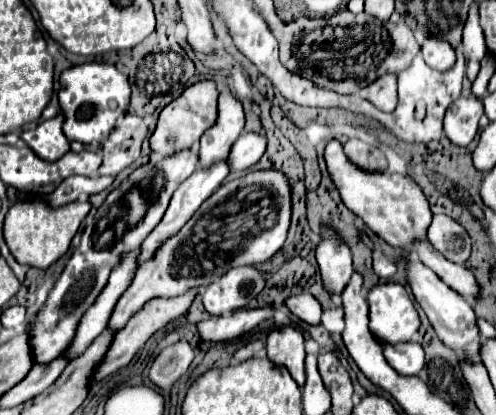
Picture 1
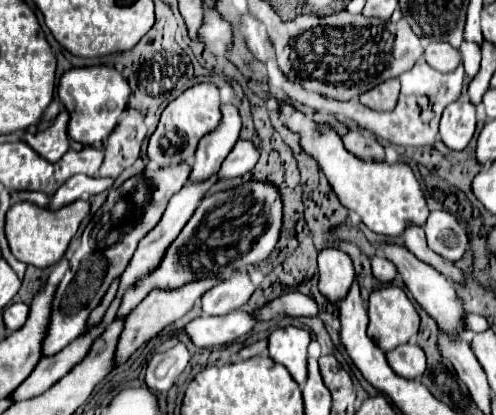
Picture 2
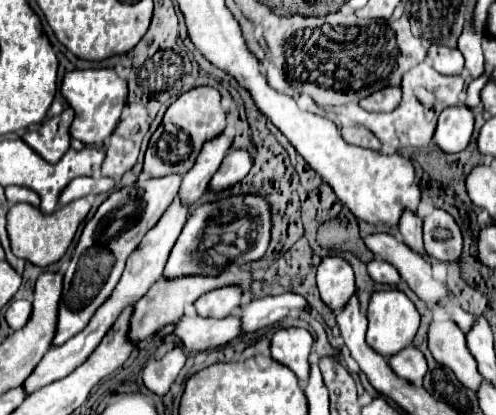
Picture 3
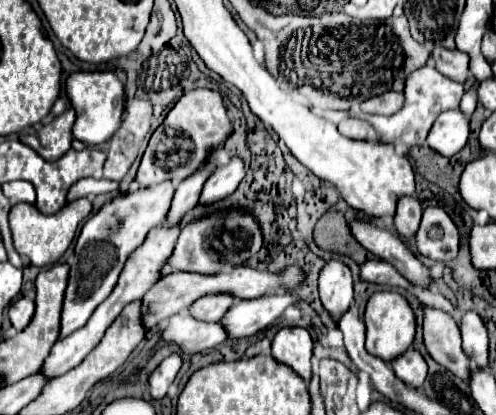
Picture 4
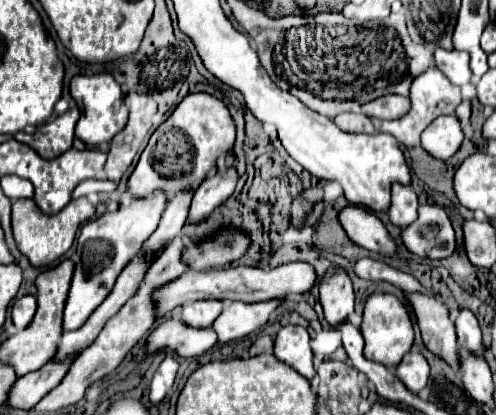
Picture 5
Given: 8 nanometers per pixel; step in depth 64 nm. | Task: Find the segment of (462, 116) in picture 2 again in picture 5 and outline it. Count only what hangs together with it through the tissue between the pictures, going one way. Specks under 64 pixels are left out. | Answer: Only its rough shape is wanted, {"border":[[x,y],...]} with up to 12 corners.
{"border":[[440,116],[422,132],[422,148],[448,160],[464,134],[456,116]]}

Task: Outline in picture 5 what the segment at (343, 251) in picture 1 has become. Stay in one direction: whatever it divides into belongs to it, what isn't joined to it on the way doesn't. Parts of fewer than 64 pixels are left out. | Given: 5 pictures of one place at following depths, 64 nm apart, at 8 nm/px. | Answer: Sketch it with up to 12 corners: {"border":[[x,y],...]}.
{"border":[[344,270],[324,276],[320,304],[330,326],[354,312],[352,282]]}

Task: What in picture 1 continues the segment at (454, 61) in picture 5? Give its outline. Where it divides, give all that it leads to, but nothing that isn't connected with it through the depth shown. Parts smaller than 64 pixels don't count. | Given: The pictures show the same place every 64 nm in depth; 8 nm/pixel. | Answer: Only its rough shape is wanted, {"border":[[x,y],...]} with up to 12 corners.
{"border":[[444,40],[422,44],[424,62],[440,72],[450,70],[456,52]]}

